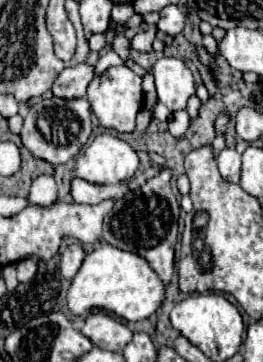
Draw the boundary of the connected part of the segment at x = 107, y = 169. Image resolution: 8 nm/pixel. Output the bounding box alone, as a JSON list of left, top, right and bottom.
[76,135,138,185]

